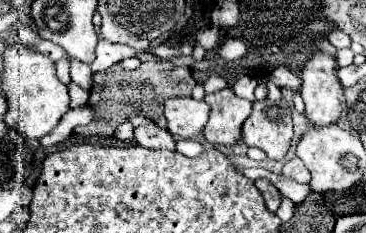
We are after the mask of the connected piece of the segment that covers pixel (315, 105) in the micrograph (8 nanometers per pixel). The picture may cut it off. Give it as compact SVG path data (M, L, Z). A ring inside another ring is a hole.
M315 53L303 67L301 97L305 101L305 119L311 125L331 125L341 117L345 97L335 67L335 59L327 53Z

